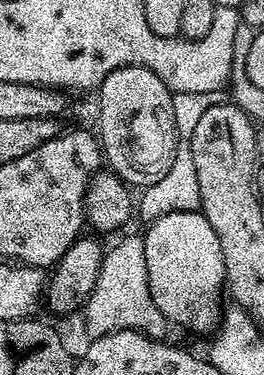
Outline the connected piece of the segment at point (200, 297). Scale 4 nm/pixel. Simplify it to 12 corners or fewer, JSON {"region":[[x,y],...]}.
{"region":[[201,211],[142,236],[149,290],[169,323],[215,331],[226,267]]}

